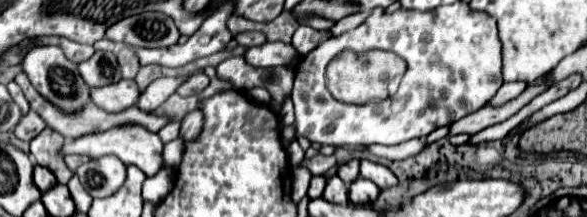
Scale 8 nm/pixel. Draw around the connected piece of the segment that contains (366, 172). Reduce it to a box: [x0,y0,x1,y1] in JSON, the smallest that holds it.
[361,161,399,189]

